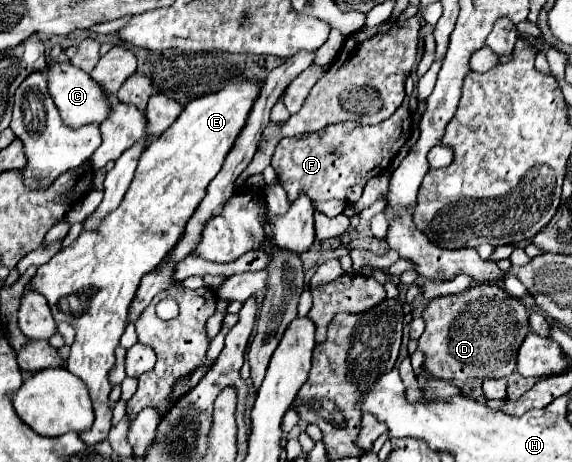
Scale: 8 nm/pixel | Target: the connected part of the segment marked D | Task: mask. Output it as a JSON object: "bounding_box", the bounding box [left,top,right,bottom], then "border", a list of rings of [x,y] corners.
{"bounding_box":[418,283,528,381],"border":[[[478,283],[470,289],[432,299],[422,319],[426,331],[418,339],[418,351],[424,353],[428,377],[442,381],[500,379],[516,371],[516,351],[528,333],[528,309],[492,283]]]}

